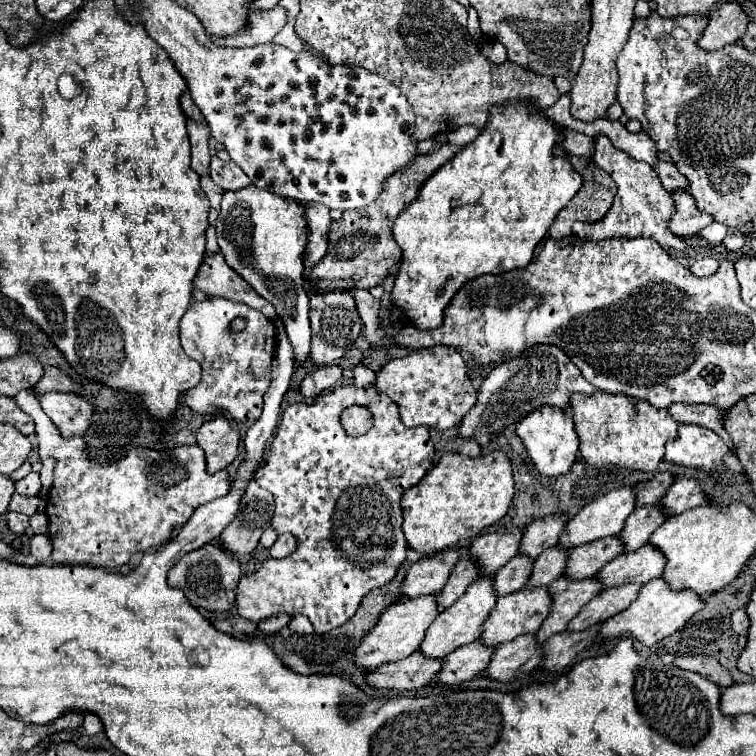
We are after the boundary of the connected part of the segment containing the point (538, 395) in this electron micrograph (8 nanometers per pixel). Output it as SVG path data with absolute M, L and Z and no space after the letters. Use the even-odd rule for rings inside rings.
M535 345L525 349L519 357L497 365L487 379L477 389L477 403L457 425L457 435L461 439L475 439L479 447L487 447L491 439L505 431L509 425L519 423L525 415L543 405L553 405L563 409L569 405L573 393L593 395L597 389L591 387L581 375L581 371L571 363L571 359L555 345Z

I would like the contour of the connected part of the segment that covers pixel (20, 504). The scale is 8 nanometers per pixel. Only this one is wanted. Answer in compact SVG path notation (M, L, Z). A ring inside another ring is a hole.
M15 493L13 499L11 499L11 509L31 517L35 513L43 513L45 511L45 501L41 497L23 497L23 495Z

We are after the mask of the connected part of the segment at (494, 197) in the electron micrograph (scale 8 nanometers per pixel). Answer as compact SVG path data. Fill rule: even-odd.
M509 103L505 107L493 107L491 109L489 123L483 127L481 135L475 141L471 141L467 147L463 147L441 169L437 169L431 175L431 179L427 179L425 185L421 187L419 197L395 221L393 237L395 237L397 245L401 247L401 267L399 267L399 273L395 277L393 291L391 291L391 305L393 305L391 321L407 321L407 323L411 323L417 329L441 327L443 325L443 317L445 317L445 309L449 307L453 295L463 287L463 283L467 283L467 281L471 281L471 279L475 279L479 275L487 275L487 273L505 273L505 271L511 271L511 269L523 269L523 267L527 267L531 263L537 243L543 237L547 237L547 231L549 231L553 219L557 217L557 213L563 207L567 207L567 203L579 191L579 185L581 185L581 175L573 171L569 159L565 155L561 155L561 153L555 153L559 149L559 141L561 139L563 139L563 129L557 127L555 123L551 123L549 119L545 119L541 109L537 109L535 105L527 105L527 103L513 103L511 105Z

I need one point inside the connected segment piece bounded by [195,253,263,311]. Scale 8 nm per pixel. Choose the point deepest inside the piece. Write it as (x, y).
(216, 278)

